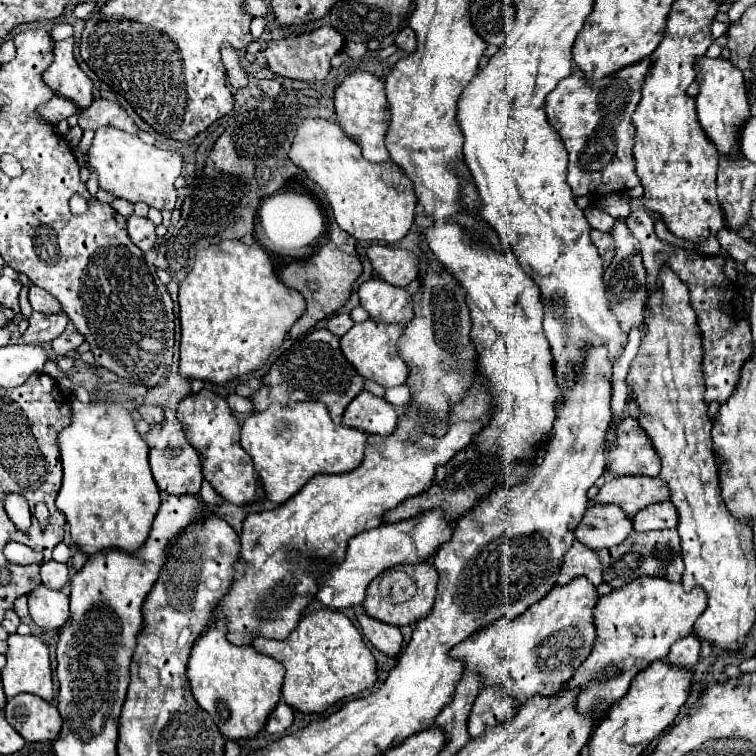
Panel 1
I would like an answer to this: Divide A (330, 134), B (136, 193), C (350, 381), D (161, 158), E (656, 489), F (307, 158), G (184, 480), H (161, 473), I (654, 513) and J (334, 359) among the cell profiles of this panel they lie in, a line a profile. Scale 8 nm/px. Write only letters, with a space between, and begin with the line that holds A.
A F
B D
C J
E
G H
I

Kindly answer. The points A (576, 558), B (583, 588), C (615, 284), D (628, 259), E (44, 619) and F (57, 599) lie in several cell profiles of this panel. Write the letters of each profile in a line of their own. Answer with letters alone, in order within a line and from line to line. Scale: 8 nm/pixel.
A
B
C D
E F

